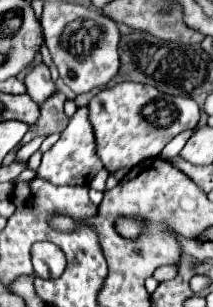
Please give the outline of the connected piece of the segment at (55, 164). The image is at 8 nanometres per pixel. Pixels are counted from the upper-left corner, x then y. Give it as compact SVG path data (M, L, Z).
M80 107L74 117L70 119L68 127L62 131L58 143L44 153L42 163L38 167L38 177L44 177L52 181L54 185L90 185L90 181L96 177L96 173L102 169L102 161L96 155L96 143L92 125L86 115L86 107Z

